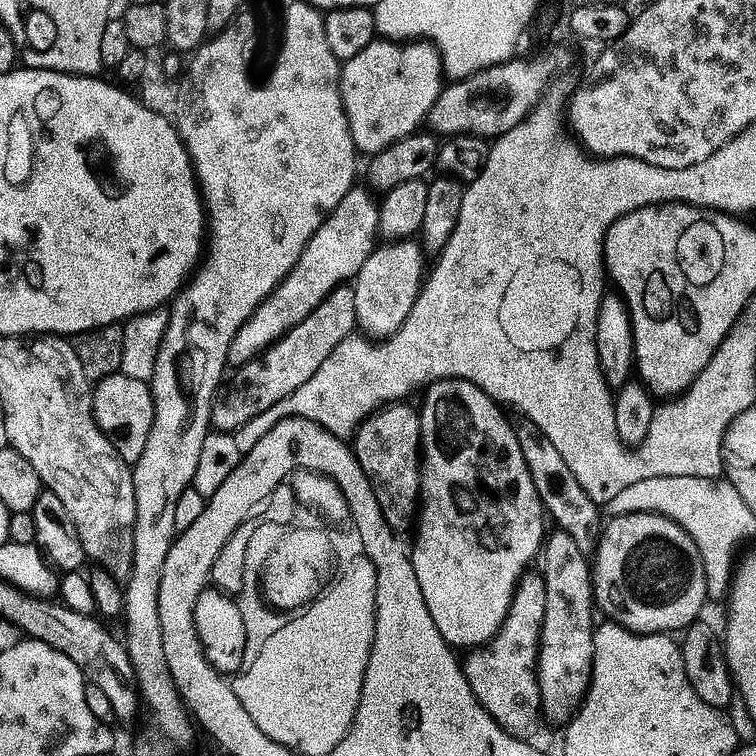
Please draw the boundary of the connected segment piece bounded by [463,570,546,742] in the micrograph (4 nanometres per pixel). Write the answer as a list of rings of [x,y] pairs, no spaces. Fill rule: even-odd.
[[[530,570],[520,580],[512,609],[500,633],[485,648],[475,649],[463,665],[471,690],[480,705],[508,735],[520,741],[533,741],[544,720],[538,680],[538,655],[545,614],[545,580],[541,573]]]

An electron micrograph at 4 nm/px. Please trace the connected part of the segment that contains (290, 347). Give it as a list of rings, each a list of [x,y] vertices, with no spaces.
[[[341,286],[334,289],[302,323],[295,324],[267,352],[243,365],[237,371],[240,373],[232,381],[227,381],[226,387],[212,405],[212,428],[235,434],[252,419],[258,418],[283,399],[290,398],[296,390],[302,390],[302,386],[310,382],[318,370],[322,370],[322,362],[326,362],[326,358],[330,358],[330,354],[334,354],[334,350],[338,350],[346,338],[354,335],[360,316],[355,287]]]

